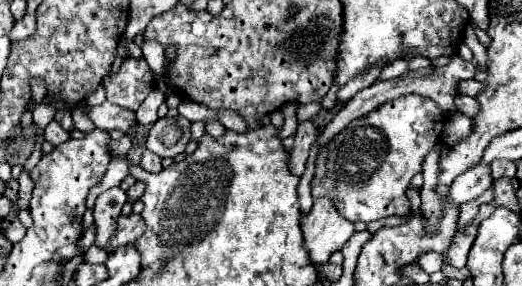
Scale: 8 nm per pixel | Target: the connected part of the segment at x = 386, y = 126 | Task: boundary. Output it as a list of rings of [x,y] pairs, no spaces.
[[[405,95],[401,99],[393,99],[391,103],[377,107],[377,111],[371,111],[367,117],[355,119],[353,123],[349,123],[349,127],[345,127],[345,131],[341,131],[329,143],[325,143],[325,147],[321,147],[321,155],[317,157],[315,165],[315,177],[311,181],[313,197],[333,199],[337,211],[351,223],[369,223],[393,215],[409,215],[411,203],[405,197],[405,189],[413,175],[421,173],[421,163],[425,155],[439,143],[441,129],[445,123],[443,119],[445,115],[439,111],[437,103],[421,95]]]

